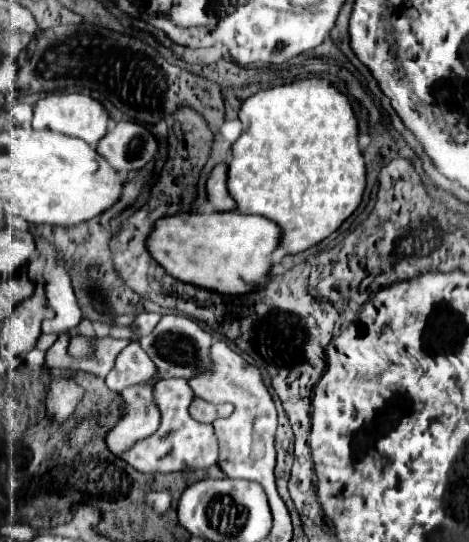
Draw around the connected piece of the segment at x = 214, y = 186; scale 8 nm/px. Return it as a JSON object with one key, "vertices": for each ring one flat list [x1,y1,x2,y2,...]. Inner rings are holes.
{"vertices":[[217,165,207,179,207,199,209,203,213,203,215,211,235,209,235,201,231,201,225,187,225,175,227,175,227,165]]}

